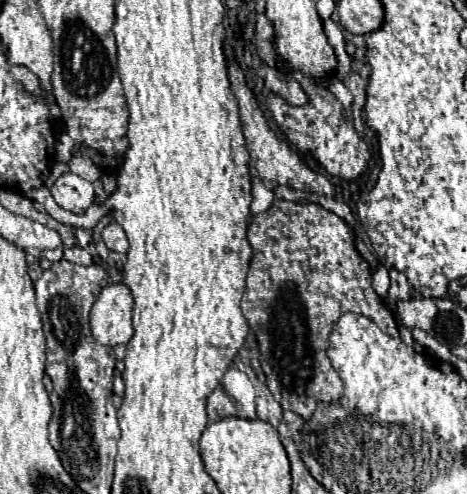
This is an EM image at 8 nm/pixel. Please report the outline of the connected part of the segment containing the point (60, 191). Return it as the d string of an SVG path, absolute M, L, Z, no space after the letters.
M74 173L60 175L50 187L50 193L62 209L72 211L76 215L82 215L94 201L92 183Z

